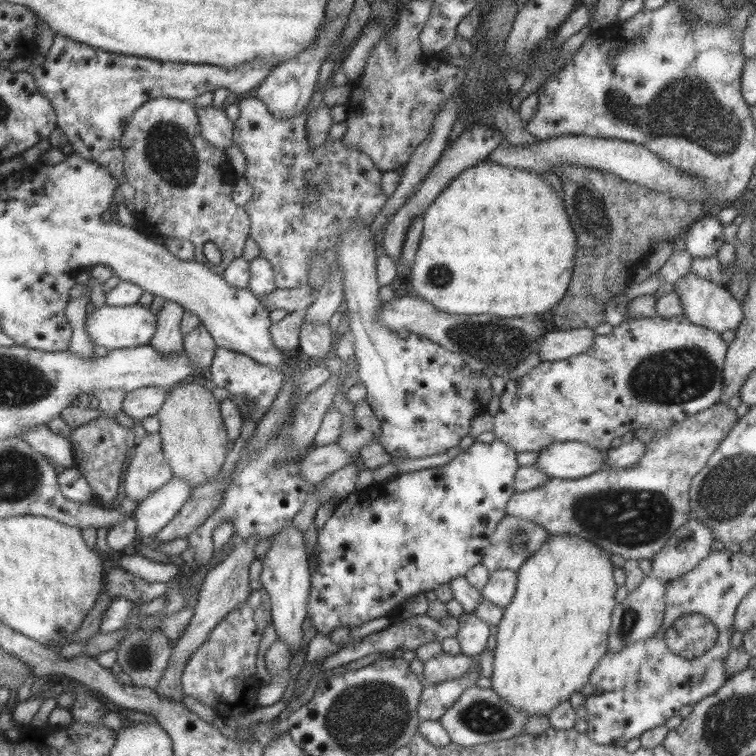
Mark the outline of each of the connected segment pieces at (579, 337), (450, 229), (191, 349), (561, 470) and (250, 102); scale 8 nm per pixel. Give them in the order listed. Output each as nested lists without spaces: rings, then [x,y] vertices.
[[[591,329],[553,330],[543,333],[539,340],[539,359],[542,362],[559,361],[589,350],[595,334]]]
[[[485,158],[473,166],[461,169],[461,172],[452,176],[445,188],[441,189],[441,192],[433,199],[433,202],[429,203],[423,213],[421,238],[407,277],[416,296],[425,302],[430,302],[435,309],[453,315],[481,315],[487,312],[487,314],[498,316],[498,318],[540,316],[549,309],[553,309],[553,306],[563,296],[571,276],[576,236],[571,230],[572,226],[565,212],[564,202],[557,197],[557,192],[553,191],[549,183],[537,173],[514,166],[497,164],[491,159]]]
[[[198,323],[197,327],[191,332],[185,334],[182,344],[184,345],[182,347],[183,353],[185,353],[187,361],[194,365],[195,371],[187,377],[187,380],[203,380],[206,376],[207,368],[213,360],[213,354],[217,350],[217,346],[201,323]]]
[[[572,441],[555,442],[539,450],[533,466],[549,479],[573,479],[598,471],[603,464],[605,464],[605,451]]]
[[[244,97],[237,104],[239,108],[239,118],[232,122],[232,142],[241,151],[241,154],[246,158],[246,169],[244,172],[245,180],[252,186],[252,195],[244,204],[245,212],[249,219],[249,238],[252,238],[259,248],[259,256],[265,258],[271,264],[274,272],[275,289],[292,289],[296,286],[305,285],[308,277],[308,264],[315,255],[323,255],[325,250],[335,250],[336,240],[338,234],[343,227],[347,225],[369,225],[374,221],[374,218],[380,213],[382,206],[385,204],[386,196],[383,194],[380,178],[382,171],[373,166],[372,160],[366,154],[363,154],[356,148],[349,148],[344,142],[342,137],[339,139],[331,139],[319,148],[310,148],[310,144],[306,141],[306,132],[304,131],[304,124],[307,121],[306,110],[301,111],[299,115],[287,119],[275,119],[271,117],[268,107],[265,106],[257,97]]]

